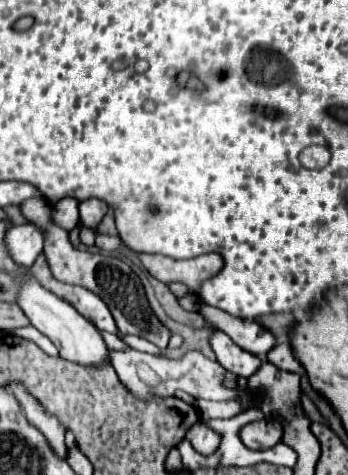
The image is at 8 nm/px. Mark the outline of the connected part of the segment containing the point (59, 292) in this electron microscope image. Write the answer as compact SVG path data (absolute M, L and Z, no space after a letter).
M39 255L39 259L35 261L35 265L29 271L41 281L41 285L45 285L45 289L53 291L57 297L71 303L87 321L97 325L97 329L117 333L115 319L113 319L109 307L105 305L105 301L99 295L91 293L89 289L83 289L79 285L67 285L67 283L61 283L57 279L53 279L49 269L47 269L47 263L45 263L43 255Z

